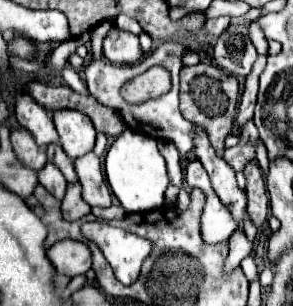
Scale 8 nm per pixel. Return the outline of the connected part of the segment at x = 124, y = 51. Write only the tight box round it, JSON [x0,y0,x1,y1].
[104,26,144,64]

